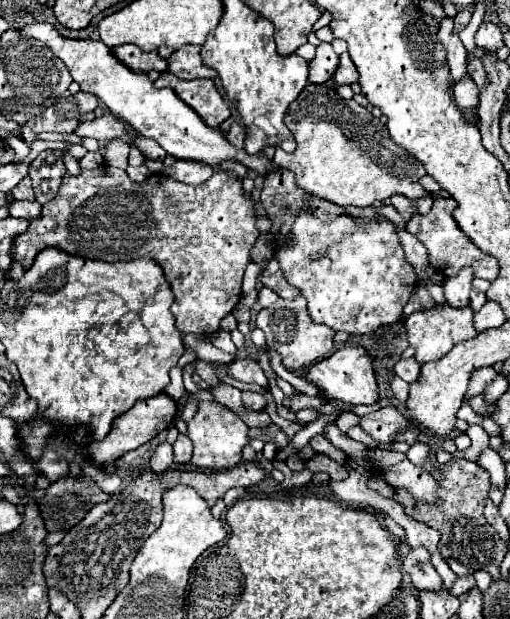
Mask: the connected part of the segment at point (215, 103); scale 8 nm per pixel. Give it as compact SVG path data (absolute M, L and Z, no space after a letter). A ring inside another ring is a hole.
M170 71L160 73L154 81L156 87L170 87L184 103L188 103L210 127L218 127L222 121L230 117L230 109L222 95L218 93L212 79L200 81L180 81Z

